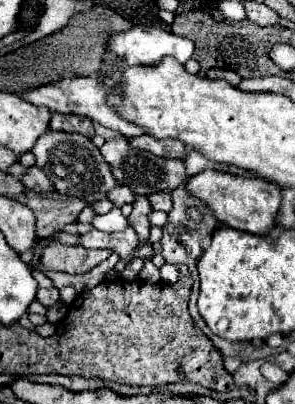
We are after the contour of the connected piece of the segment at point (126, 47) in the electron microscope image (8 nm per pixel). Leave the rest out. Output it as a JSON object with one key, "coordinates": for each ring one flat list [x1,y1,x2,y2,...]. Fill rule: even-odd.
{"coordinates":[[135,26,135,30,125,30,125,32,117,32,115,36,111,34,107,40,107,52,103,54,103,64,99,68,99,72,115,82,123,80,123,72,129,66,155,66,159,64,165,56,173,56,177,58,181,64,185,64,191,56,193,56,193,44,187,38,175,36,173,32,167,32,159,26],[115,62,123,62,121,66,115,66]]}

